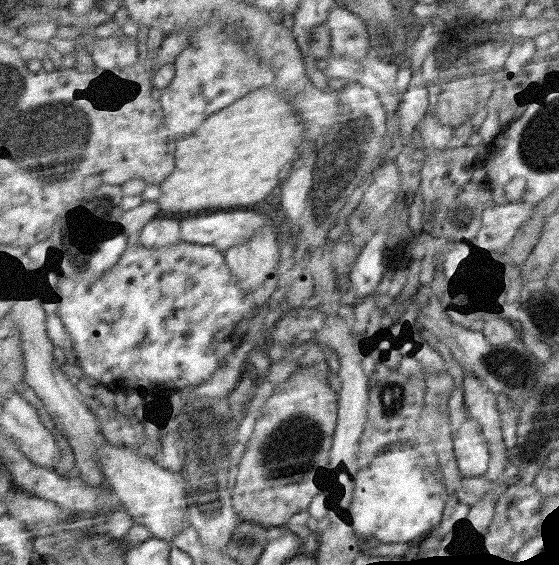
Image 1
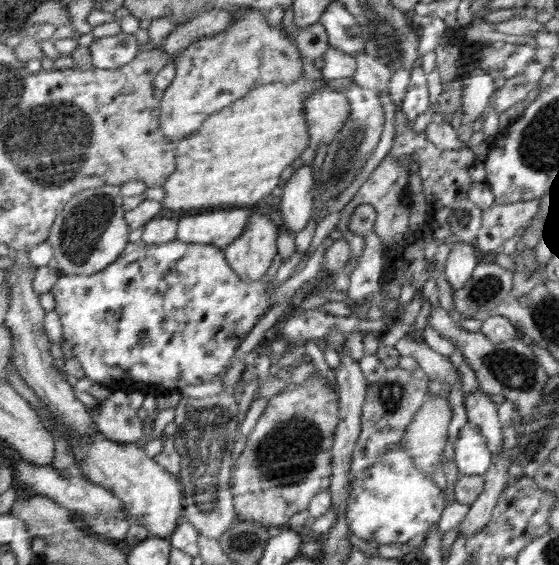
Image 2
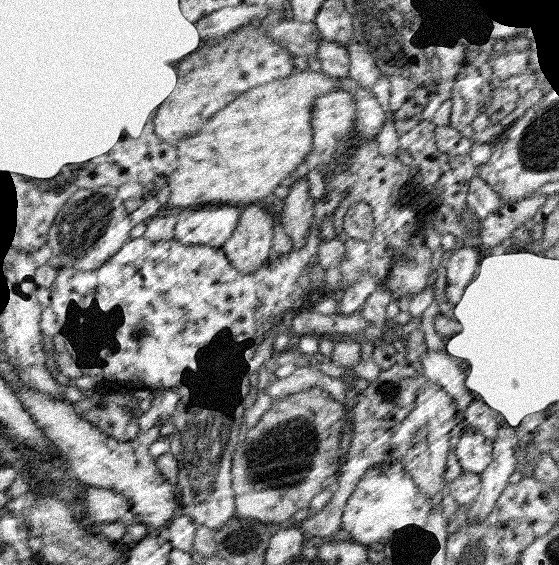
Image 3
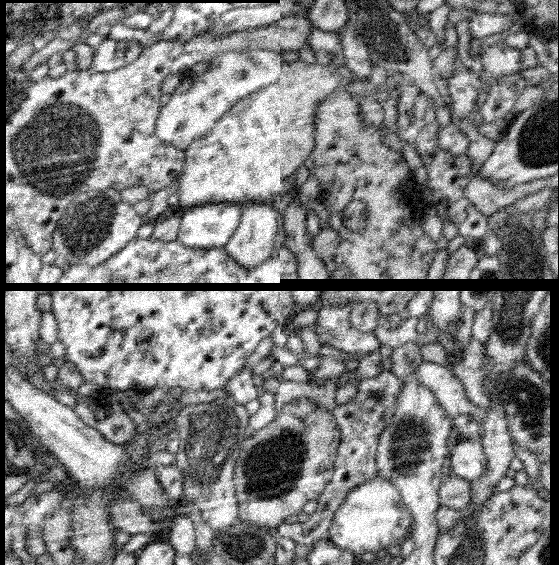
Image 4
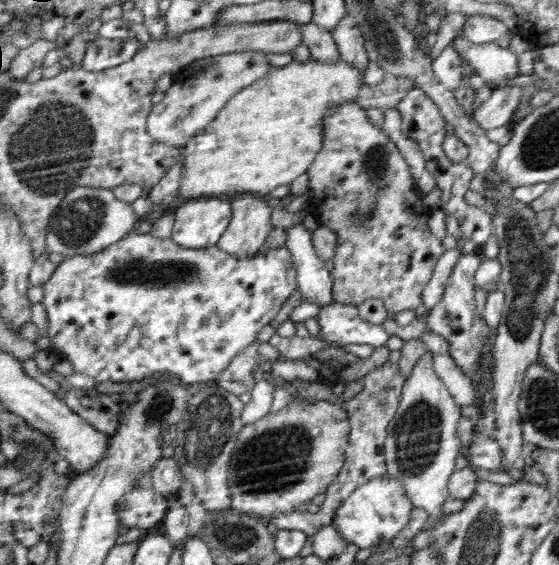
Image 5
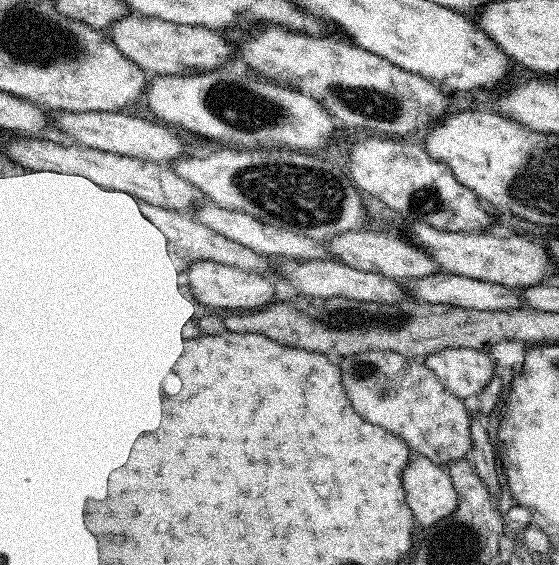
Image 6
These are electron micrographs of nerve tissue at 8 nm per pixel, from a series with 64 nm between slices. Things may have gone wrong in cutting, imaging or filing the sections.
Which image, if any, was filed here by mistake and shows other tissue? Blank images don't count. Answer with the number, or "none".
6

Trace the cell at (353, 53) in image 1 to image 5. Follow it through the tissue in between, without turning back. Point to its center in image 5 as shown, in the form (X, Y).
(329, 10)

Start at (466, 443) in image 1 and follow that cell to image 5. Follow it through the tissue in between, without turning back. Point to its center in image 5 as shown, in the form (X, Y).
(485, 453)

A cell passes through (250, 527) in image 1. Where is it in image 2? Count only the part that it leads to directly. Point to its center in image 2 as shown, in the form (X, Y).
(244, 543)

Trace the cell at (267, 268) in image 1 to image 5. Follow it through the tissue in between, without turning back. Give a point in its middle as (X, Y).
(250, 227)

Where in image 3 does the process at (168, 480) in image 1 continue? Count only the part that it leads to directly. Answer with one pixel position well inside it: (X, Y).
(101, 461)

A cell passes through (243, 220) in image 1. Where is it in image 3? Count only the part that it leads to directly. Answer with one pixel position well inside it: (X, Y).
(210, 227)

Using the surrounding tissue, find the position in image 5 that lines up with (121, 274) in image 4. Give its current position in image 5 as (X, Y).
(115, 272)

